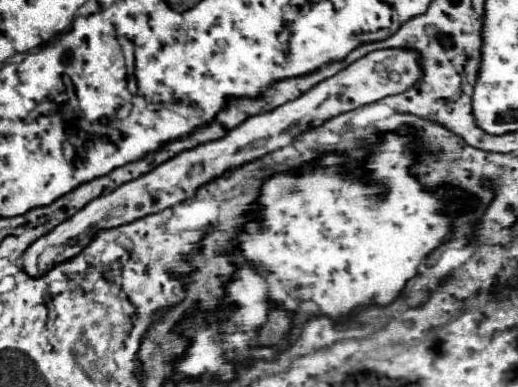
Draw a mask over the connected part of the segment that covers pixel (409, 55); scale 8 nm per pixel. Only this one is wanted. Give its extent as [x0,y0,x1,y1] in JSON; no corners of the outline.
[24,47,424,275]

